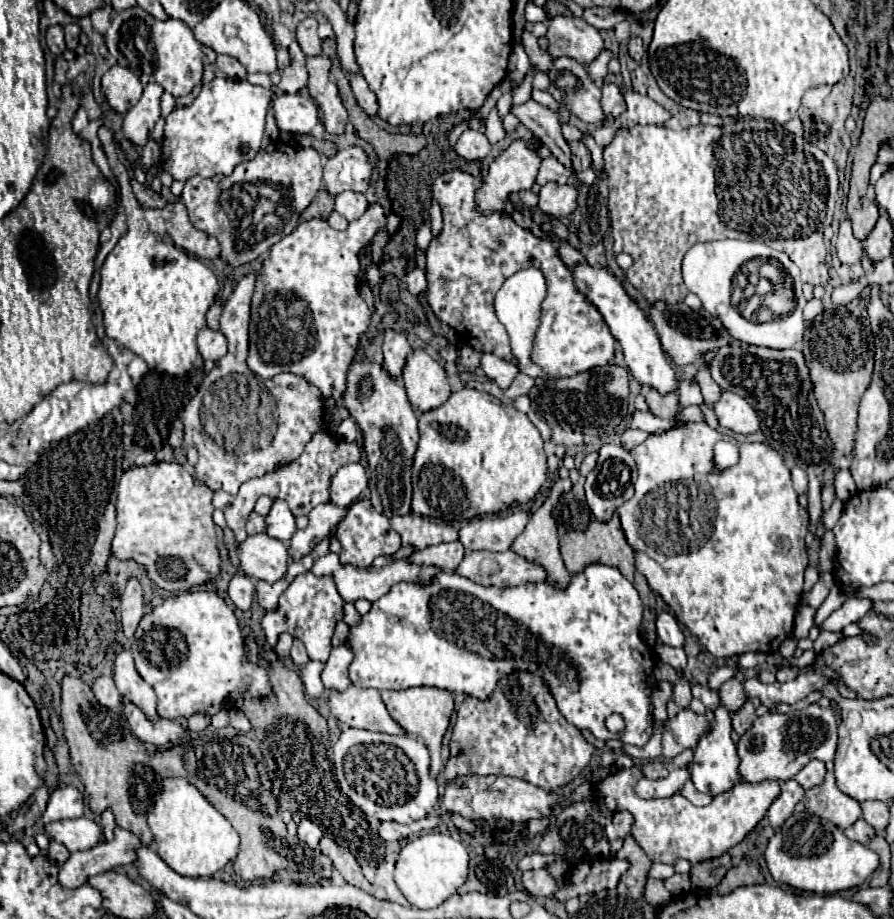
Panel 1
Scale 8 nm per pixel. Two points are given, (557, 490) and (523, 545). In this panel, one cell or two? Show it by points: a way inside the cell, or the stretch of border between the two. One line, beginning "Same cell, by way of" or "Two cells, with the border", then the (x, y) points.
Same cell, by way of (541, 519)

